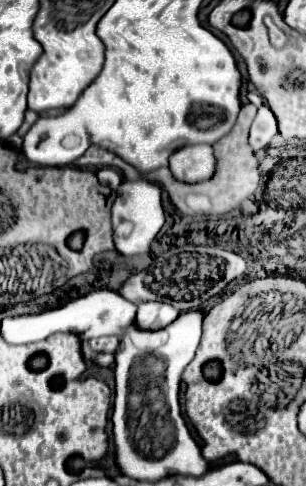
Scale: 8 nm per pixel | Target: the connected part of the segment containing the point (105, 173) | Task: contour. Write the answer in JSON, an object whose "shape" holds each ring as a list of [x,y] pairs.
{"shape":[[[109,167],[99,169],[99,171],[97,171],[97,177],[99,177],[99,183],[103,183],[103,185],[111,185],[113,191],[121,185],[121,177],[119,177],[119,173],[117,173],[115,169],[109,169]]]}

